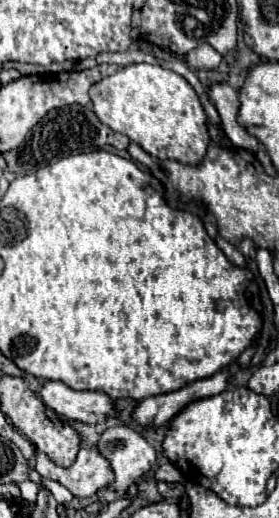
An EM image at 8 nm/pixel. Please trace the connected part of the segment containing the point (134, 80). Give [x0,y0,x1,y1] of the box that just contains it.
[90,64,210,166]

